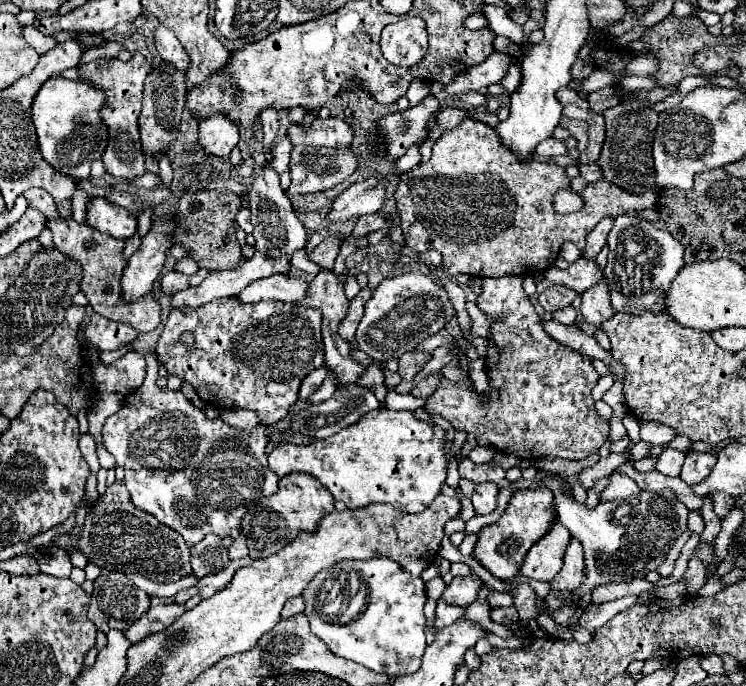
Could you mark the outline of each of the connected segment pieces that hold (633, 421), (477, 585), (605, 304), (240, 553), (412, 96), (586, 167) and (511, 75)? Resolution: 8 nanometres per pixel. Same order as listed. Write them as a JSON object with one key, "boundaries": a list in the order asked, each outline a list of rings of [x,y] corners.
{"boundaries":[[[[625,416],[623,424],[627,428],[627,436],[631,438],[631,446],[635,446],[639,442],[639,420],[635,416]]],[[[475,574],[463,576],[463,578],[453,578],[453,582],[443,592],[443,600],[447,604],[455,604],[455,606],[469,606],[475,602],[481,588],[483,588],[483,580]]],[[[599,280],[595,286],[591,286],[583,294],[581,314],[585,322],[591,322],[595,326],[601,326],[607,318],[611,318],[611,314],[615,314],[611,300],[609,300],[609,288],[603,280]]],[[[239,534],[239,538],[229,548],[229,558],[239,560],[239,558],[245,558],[245,556],[247,556],[247,542],[245,542],[245,536]]],[[[413,80],[409,90],[407,90],[407,98],[411,106],[417,106],[419,102],[423,102],[427,96],[431,94],[431,84],[425,80]]],[[[595,162],[593,164],[579,164],[579,172],[587,182],[597,182],[601,178],[601,170]]],[[[511,58],[511,66],[509,66],[509,72],[501,78],[499,86],[507,92],[507,94],[513,94],[521,84],[521,60],[519,58]]]]}

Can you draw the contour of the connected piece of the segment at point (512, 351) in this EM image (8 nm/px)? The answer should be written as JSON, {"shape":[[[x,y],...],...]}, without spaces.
{"shape":[[[501,276],[501,278],[483,278],[481,296],[477,298],[477,306],[495,318],[491,332],[487,336],[487,374],[489,374],[489,406],[483,408],[479,404],[479,394],[475,392],[473,384],[455,386],[443,378],[439,390],[427,398],[425,408],[433,414],[439,414],[451,422],[455,430],[467,432],[469,440],[463,446],[461,454],[467,456],[477,446],[493,446],[505,454],[513,454],[517,458],[541,458],[553,456],[568,460],[581,460],[595,454],[601,444],[607,442],[609,424],[603,420],[595,410],[595,400],[591,396],[593,386],[599,382],[599,374],[593,368],[591,360],[557,340],[553,340],[545,330],[543,324],[533,310],[525,290],[523,290],[523,276]]]}

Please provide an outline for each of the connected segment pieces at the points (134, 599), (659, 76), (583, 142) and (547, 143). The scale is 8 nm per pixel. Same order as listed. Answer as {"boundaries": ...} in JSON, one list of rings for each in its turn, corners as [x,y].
{"boundaries":[[[[101,572],[101,576],[95,580],[95,590],[91,594],[91,606],[89,606],[89,620],[103,632],[109,632],[113,628],[127,630],[135,620],[139,620],[149,610],[149,596],[135,588],[131,580],[127,580],[125,574],[119,572]]],[[[673,14],[665,18],[665,22],[659,22],[655,24],[649,34],[645,34],[643,38],[645,42],[653,44],[653,50],[649,52],[649,56],[655,56],[659,60],[659,70],[653,74],[655,76],[655,82],[657,86],[671,86],[671,84],[679,84],[685,76],[691,76],[691,74],[699,74],[699,70],[693,66],[693,54],[695,52],[701,52],[705,46],[717,46],[721,42],[725,42],[723,36],[719,38],[713,38],[709,32],[707,32],[707,26],[695,16],[695,18],[681,18],[677,20]]],[[[561,118],[559,126],[567,128],[569,134],[577,140],[577,150],[583,152],[587,146],[587,124],[583,120],[569,120],[569,118]]],[[[547,138],[547,140],[539,142],[539,146],[535,148],[535,152],[537,152],[539,156],[551,158],[551,156],[559,156],[559,154],[565,154],[565,152],[567,152],[567,146],[565,146],[561,140],[555,140],[555,138]]]]}

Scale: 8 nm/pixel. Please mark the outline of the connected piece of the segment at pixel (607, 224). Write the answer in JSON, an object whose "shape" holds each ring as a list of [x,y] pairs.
{"shape":[[[603,218],[603,222],[599,222],[599,224],[587,234],[587,246],[585,246],[585,250],[583,250],[583,258],[585,258],[585,260],[595,260],[595,258],[597,258],[597,254],[601,252],[601,248],[603,248],[605,242],[607,242],[607,234],[609,234],[611,226],[613,226],[613,220]]]}

